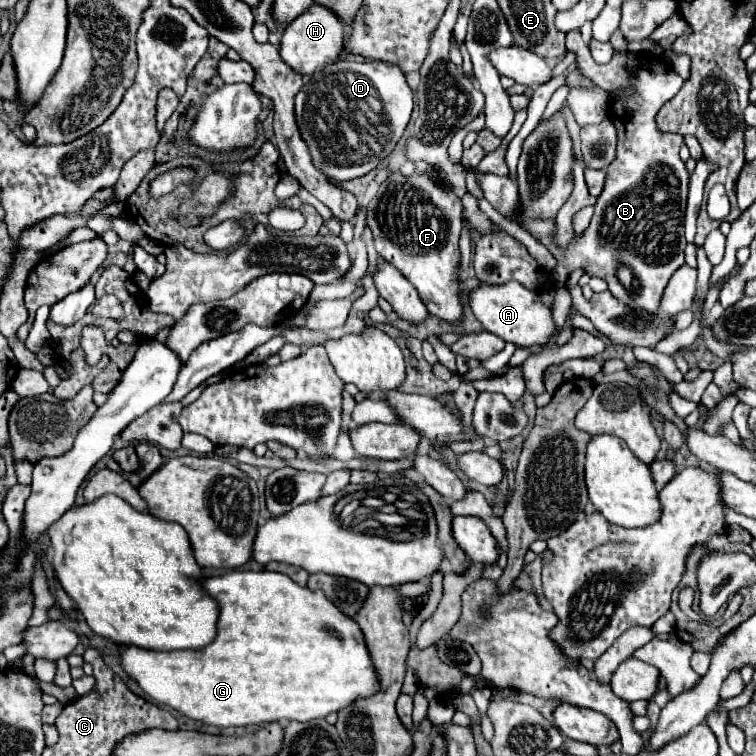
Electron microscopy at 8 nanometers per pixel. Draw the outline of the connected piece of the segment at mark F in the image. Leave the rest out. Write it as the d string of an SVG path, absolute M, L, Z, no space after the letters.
M394 173L380 185L374 199L366 205L366 225L374 235L378 255L392 263L396 269L400 269L400 273L418 289L420 299L424 301L428 311L450 323L460 321L462 305L458 299L456 267L460 261L458 239L462 231L462 203L456 193L450 191L444 183L428 179L426 175L404 177L400 173Z

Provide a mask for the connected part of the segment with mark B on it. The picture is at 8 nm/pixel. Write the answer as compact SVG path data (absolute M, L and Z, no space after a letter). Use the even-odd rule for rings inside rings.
M642 57L640 61L640 73L634 77L636 83L636 93L630 95L628 99L613 98L611 104L610 118L617 130L617 155L614 163L608 167L604 191L600 193L596 207L594 207L594 217L590 221L590 227L582 235L574 235L566 247L560 247L556 241L558 225L554 219L532 219L520 217L520 193L518 185L508 179L508 177L498 177L498 175L480 175L478 183L484 191L484 197L492 203L492 207L502 213L508 219L514 219L522 229L530 231L536 239L542 241L542 245L548 247L548 251L556 257L556 267L550 273L550 279L554 281L556 287L564 287L568 275L576 269L582 269L590 277L600 277L608 283L610 293L626 303L632 309L642 309L648 313L658 313L660 301L666 289L666 283L674 275L678 267L684 265L684 247L686 247L686 237L684 237L684 213L686 213L686 195L688 195L688 173L684 169L684 163L680 161L678 153L680 147L684 145L684 135L678 133L662 133L656 129L654 115L656 111L672 99L680 87L682 87L682 77L672 69L672 65L666 59L646 59ZM626 269L628 277L620 277L620 271Z

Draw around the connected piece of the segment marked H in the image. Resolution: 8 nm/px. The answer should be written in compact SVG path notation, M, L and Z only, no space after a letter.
M314 5L314 9L304 11L298 19L294 19L294 23L286 27L280 43L280 55L284 63L300 75L312 75L316 69L338 61L342 51L344 51L344 27L342 23L338 23L338 17L322 5Z

